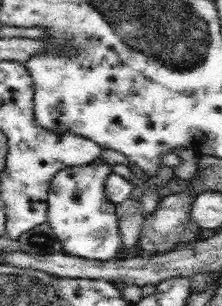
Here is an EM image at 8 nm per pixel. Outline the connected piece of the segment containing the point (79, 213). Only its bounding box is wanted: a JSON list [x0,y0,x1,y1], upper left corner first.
[47,158,123,261]

